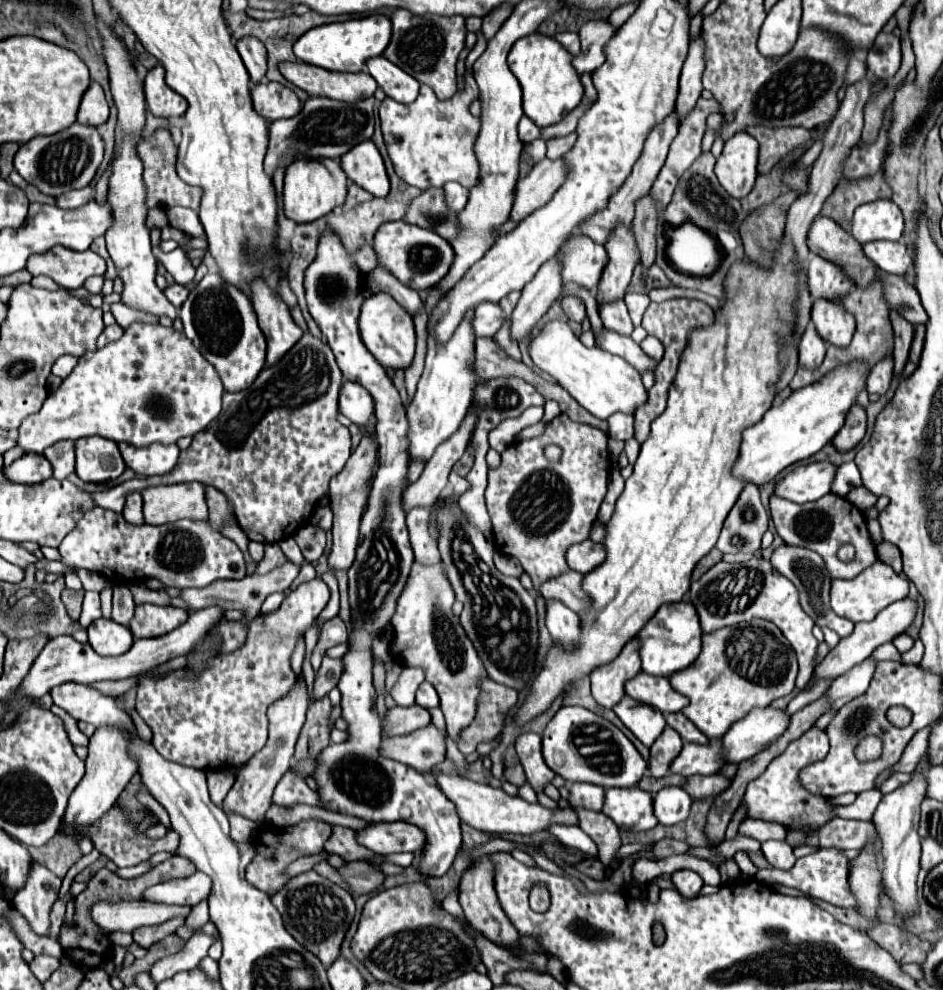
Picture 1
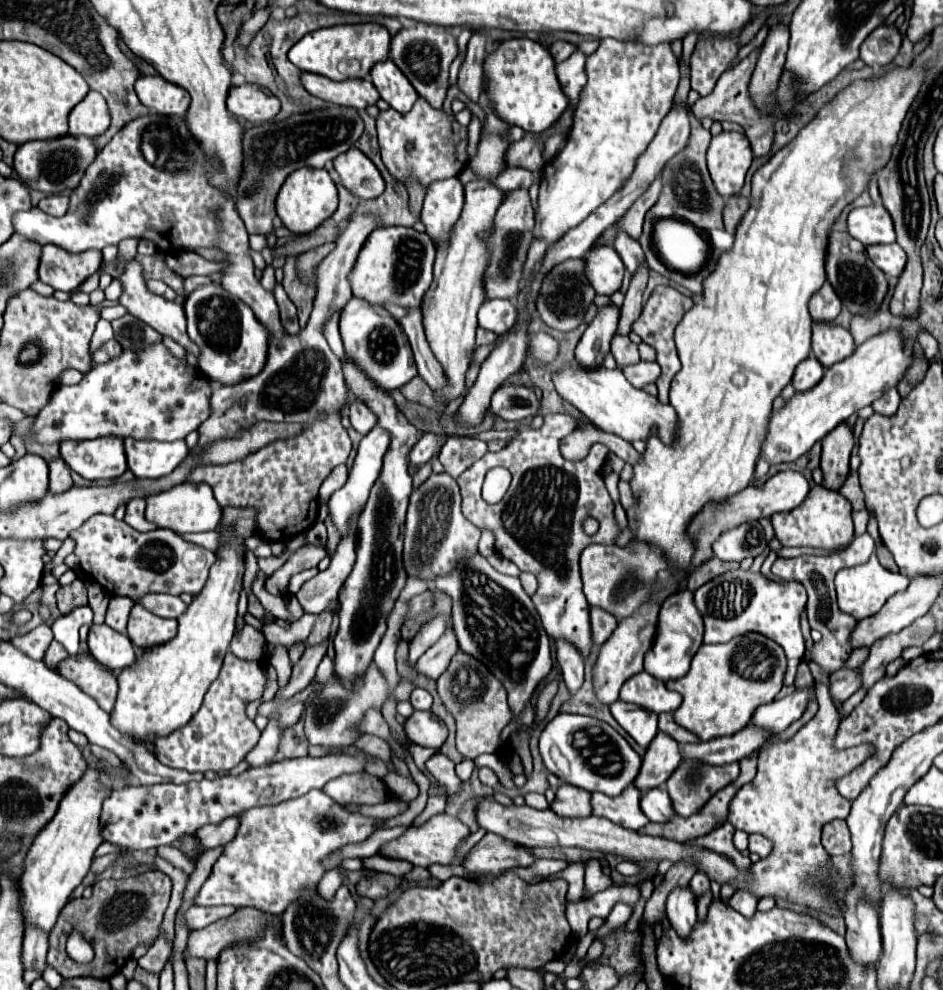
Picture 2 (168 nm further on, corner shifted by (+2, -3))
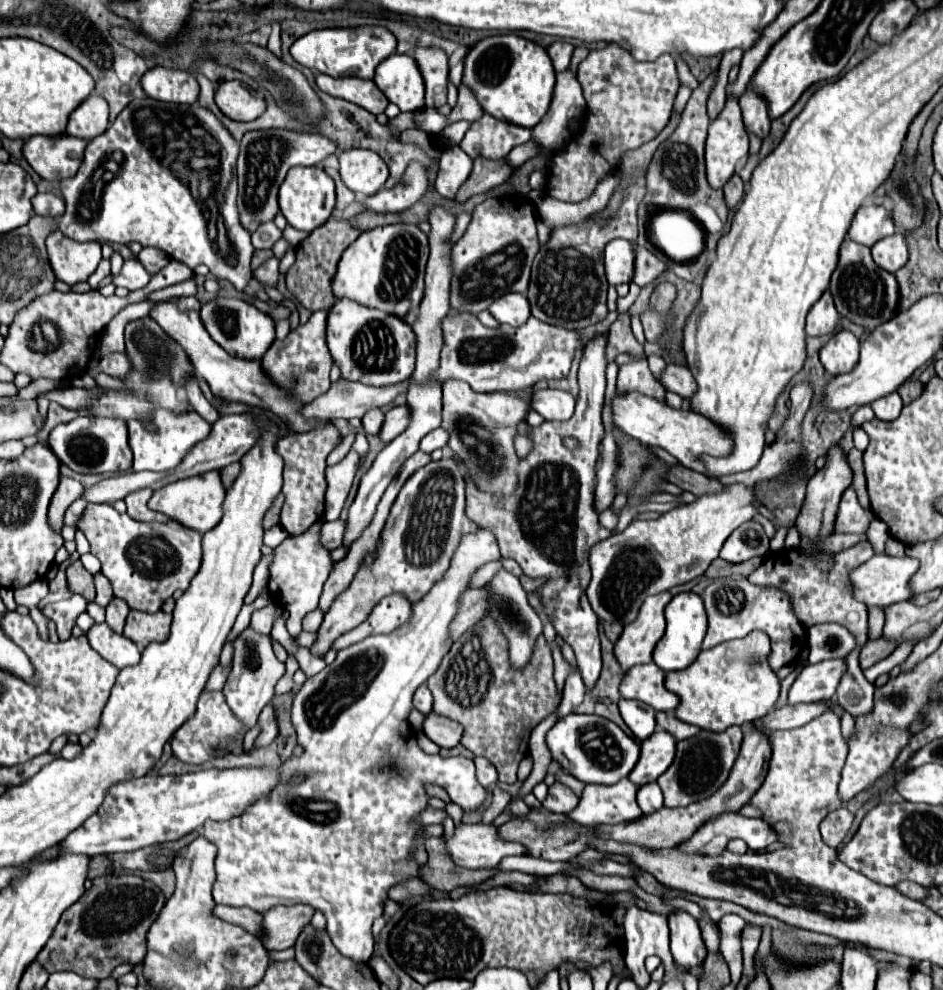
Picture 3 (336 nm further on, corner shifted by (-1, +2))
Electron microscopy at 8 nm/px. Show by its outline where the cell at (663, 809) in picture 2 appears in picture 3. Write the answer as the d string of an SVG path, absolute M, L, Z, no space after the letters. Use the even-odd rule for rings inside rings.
M658 783L642 785L638 789L638 805L640 805L642 813L654 813L662 807L662 791L660 791Z

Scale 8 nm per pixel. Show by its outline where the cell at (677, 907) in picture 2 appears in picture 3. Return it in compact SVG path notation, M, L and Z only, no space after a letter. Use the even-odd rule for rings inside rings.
M678 911L670 915L670 951L674 963L686 971L700 967L706 959L706 947L700 935L700 927L692 915Z

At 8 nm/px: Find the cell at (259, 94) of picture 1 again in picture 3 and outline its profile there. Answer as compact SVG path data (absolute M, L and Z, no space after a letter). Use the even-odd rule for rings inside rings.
M222 81L216 89L216 105L232 121L254 121L266 109L264 99L240 81Z

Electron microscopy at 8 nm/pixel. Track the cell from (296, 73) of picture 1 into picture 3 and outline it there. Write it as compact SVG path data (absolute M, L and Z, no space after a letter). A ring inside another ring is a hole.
M316 73L316 85L332 95L332 97L340 97L346 99L350 103L356 103L360 107L364 107L366 111L370 111L372 115L384 113L386 105L390 103L386 99L386 95L376 87L374 81L362 81L358 77L346 77L346 79L334 79L322 73Z

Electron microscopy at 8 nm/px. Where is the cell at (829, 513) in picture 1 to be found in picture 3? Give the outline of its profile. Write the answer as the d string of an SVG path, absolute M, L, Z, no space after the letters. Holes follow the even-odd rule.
M848 487L840 501L834 531L836 533L866 533L872 521L874 521L874 513L870 509L862 509L854 489Z

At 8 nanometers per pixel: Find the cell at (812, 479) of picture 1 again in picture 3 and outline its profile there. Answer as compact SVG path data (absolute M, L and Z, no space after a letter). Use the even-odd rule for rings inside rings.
M730 485L722 493L714 493L708 497L700 497L690 505L676 507L662 517L654 521L632 521L622 533L616 533L614 537L608 537L606 541L600 541L598 545L592 547L590 551L590 567L592 567L592 581L588 585L588 599L598 615L598 619L608 621L608 623L622 623L628 625L630 621L636 619L640 605L648 595L656 595L662 591L668 591L676 585L688 583L694 577L702 575L708 565L718 557L724 541L728 535L740 527L742 523L750 521L756 515L754 501L758 501L756 493L744 485Z

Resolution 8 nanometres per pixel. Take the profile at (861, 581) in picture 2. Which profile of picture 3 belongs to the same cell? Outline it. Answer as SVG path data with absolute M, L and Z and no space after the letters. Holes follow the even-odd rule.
M874 555L866 563L862 563L858 569L850 573L850 579L854 583L854 595L864 601L866 605L878 605L886 607L898 601L910 599L910 577L918 571L918 559L912 559L908 555L904 557L890 557L890 555Z

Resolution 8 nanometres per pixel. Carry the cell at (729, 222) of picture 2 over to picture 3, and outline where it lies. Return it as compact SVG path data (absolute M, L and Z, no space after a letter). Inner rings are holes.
M738 175L730 177L730 181L724 185L724 197L726 197L728 209L734 209L742 201L742 197L744 197L744 185L742 185L742 179Z

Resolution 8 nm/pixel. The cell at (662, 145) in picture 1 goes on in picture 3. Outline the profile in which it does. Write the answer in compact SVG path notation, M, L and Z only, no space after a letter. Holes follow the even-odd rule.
M636 247L636 275L634 275L636 285L646 287L648 283L654 283L666 269L668 267L664 261L658 261L658 257L654 257L650 251Z

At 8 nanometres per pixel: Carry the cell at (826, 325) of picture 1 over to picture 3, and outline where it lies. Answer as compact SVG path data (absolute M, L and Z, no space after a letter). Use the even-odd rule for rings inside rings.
M850 331L836 333L834 339L826 343L820 351L820 361L832 377L850 373L858 363L858 357L860 357L860 341Z

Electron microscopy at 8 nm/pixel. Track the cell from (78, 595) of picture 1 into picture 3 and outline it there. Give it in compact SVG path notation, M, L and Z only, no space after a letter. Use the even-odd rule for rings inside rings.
M76 559L68 569L66 569L66 575L68 575L68 587L72 593L80 593L86 601L94 601L94 579L92 575L82 567L82 563Z

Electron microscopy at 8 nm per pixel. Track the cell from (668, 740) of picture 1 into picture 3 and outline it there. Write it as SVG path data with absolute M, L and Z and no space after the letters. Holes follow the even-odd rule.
M656 729L648 739L640 745L640 759L636 767L630 771L628 779L634 785L646 785L656 781L672 763L676 753L676 741L664 729Z

